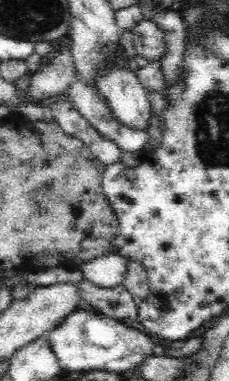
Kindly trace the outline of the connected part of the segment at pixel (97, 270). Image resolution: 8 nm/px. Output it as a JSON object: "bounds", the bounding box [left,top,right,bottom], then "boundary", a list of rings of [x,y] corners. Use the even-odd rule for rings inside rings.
{"bounds":[78,254,128,288],"boundary":[[[107,254],[83,263],[78,268],[84,280],[91,281],[101,288],[113,288],[122,284],[128,264],[128,259],[120,255]]]}

